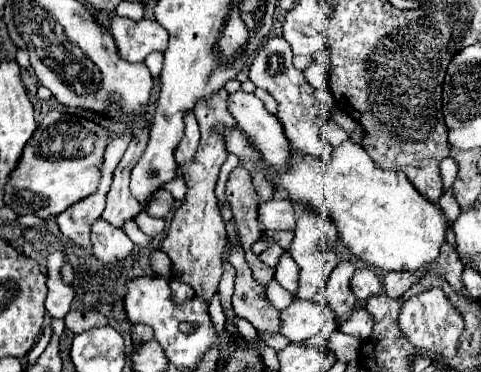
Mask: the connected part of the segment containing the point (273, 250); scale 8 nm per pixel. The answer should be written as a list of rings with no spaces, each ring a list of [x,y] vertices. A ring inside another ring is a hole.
[[[266,232],[262,234],[262,240],[268,244],[268,248],[260,254],[260,260],[262,260],[264,264],[268,264],[268,266],[272,266],[272,268],[274,268],[274,266],[278,264],[278,258],[282,256],[282,252],[284,252],[284,250],[282,250],[274,240],[270,240]]]

